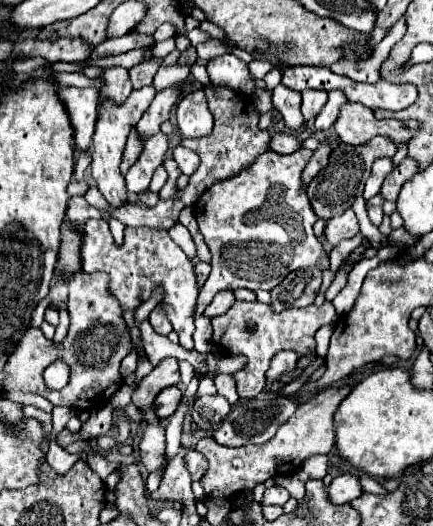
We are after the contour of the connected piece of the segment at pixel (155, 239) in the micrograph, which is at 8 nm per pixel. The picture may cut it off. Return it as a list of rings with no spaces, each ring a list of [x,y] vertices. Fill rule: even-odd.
[[[88,220],[82,226],[82,270],[84,272],[106,272],[110,276],[108,288],[118,298],[124,310],[132,310],[150,298],[152,288],[162,284],[164,288],[164,310],[168,320],[174,326],[174,332],[180,336],[180,346],[186,350],[194,348],[194,308],[198,298],[194,266],[188,256],[172,242],[166,230],[154,228],[126,228],[124,244],[116,246],[110,234],[108,222]]]

